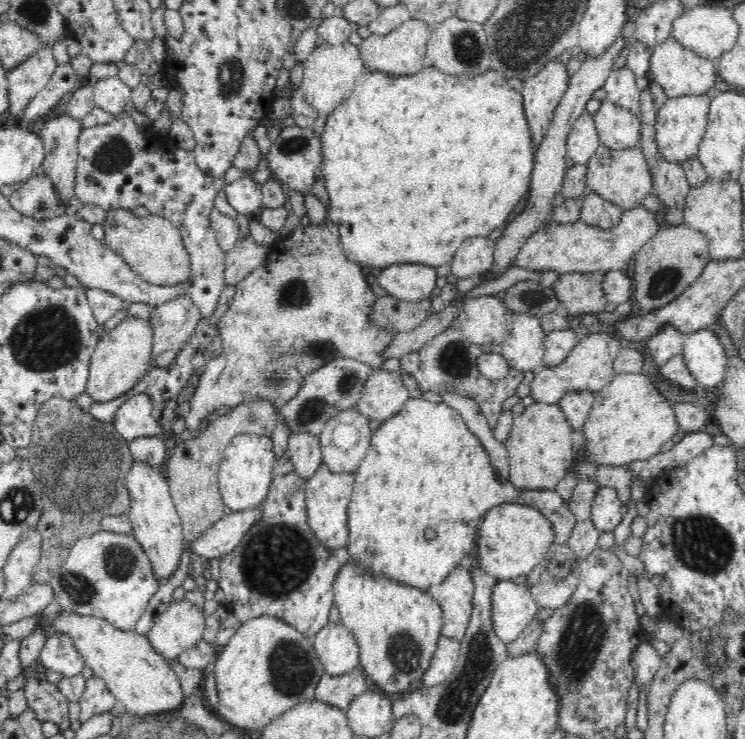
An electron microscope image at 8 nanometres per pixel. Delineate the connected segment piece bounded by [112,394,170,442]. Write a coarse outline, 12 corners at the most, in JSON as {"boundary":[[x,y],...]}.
{"boundary":[[134,394],[112,420],[128,442],[170,435],[153,415],[147,394]]}

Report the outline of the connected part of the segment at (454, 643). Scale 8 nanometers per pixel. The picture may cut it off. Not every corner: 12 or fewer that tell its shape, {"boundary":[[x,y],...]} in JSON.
{"boundary":[[441,635],[420,685],[434,688],[453,675],[459,640]]}

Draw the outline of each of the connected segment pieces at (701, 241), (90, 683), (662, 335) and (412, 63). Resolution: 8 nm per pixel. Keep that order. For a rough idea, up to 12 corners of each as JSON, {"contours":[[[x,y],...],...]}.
{"contours":[[[664,226],[634,255],[634,300],[653,311],[711,262],[710,240]],[[86,681],[79,703],[81,723],[119,708],[105,682]],[[667,325],[647,341],[654,364],[682,354],[683,334]],[[410,19],[358,46],[366,69],[408,76],[427,65],[432,27]]]}

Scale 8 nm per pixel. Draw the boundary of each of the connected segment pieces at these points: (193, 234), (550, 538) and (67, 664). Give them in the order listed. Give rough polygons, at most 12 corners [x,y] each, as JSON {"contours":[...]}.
{"contours":[[[130,113],[83,128],[77,205],[143,206],[181,234],[188,295],[210,318],[225,253],[222,178]],[[493,506],[475,554],[497,582],[527,575],[555,542],[537,508]],[[48,635],[39,659],[47,670],[77,676],[86,666],[72,639]]]}

